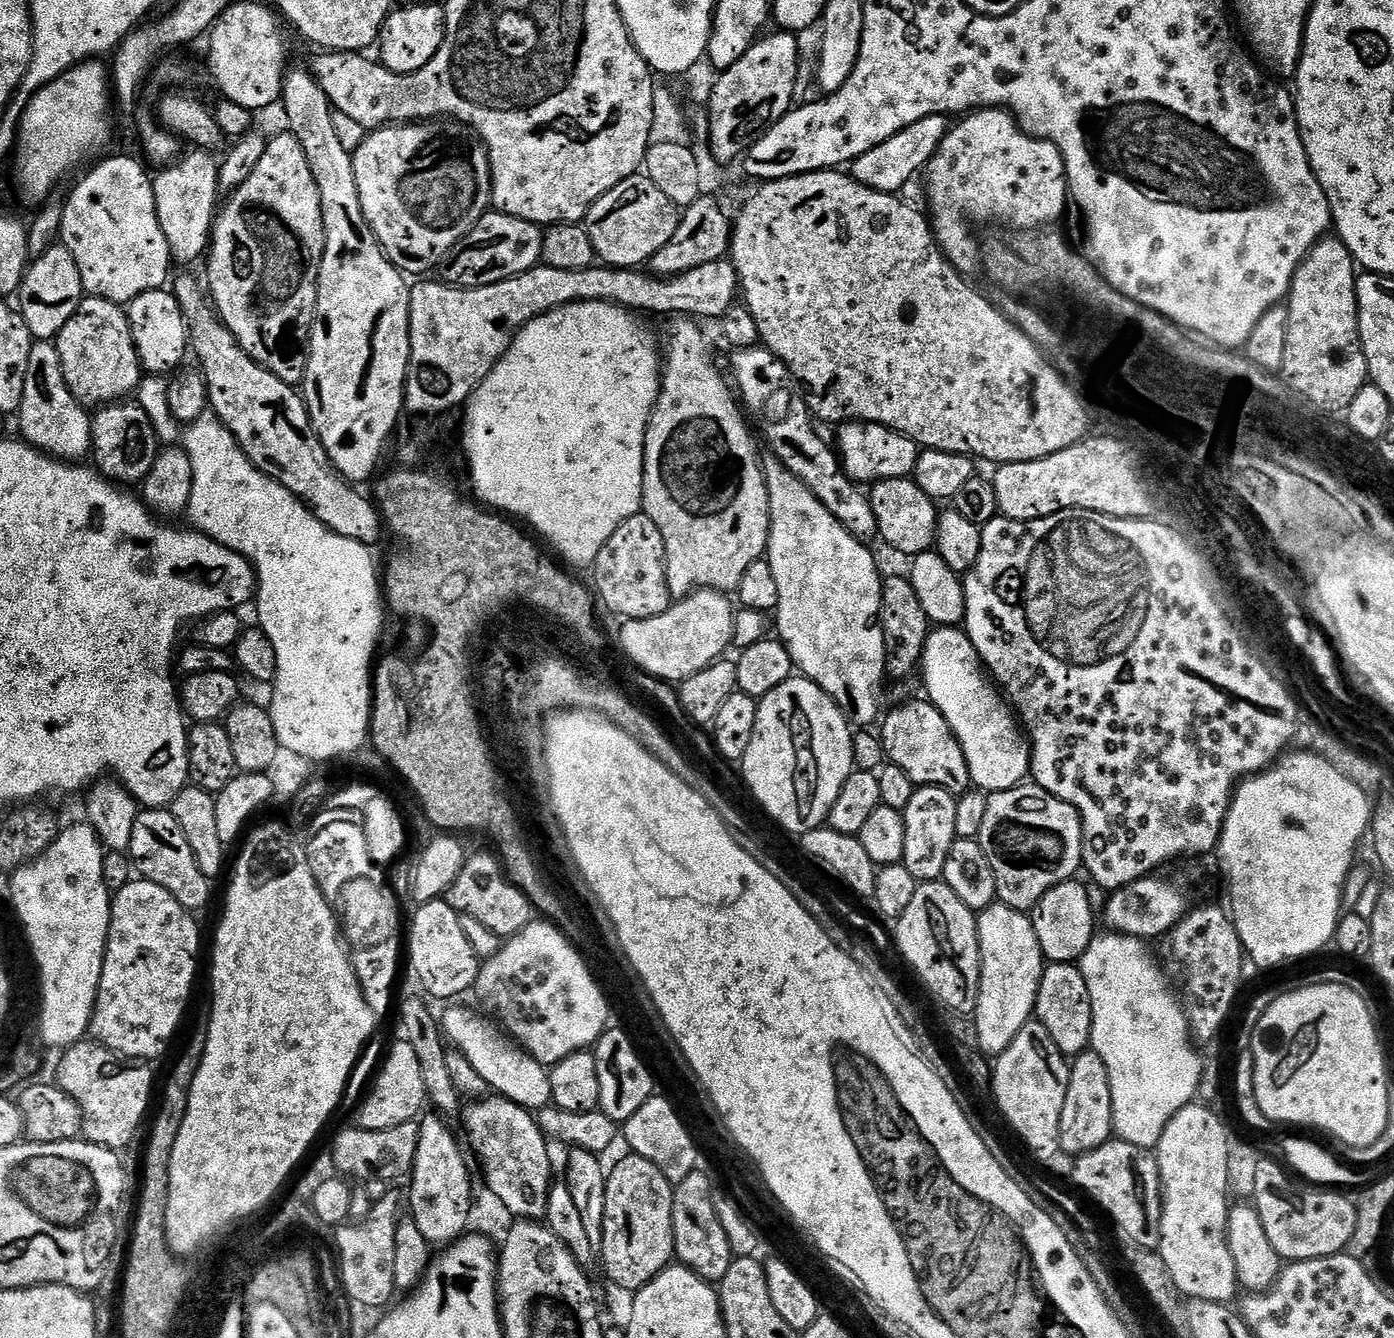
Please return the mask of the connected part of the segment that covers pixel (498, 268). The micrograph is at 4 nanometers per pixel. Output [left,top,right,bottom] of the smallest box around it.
[447,210,544,288]

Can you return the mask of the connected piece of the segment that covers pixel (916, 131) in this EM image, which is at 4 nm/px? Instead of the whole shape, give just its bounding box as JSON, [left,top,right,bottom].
[850,115,950,193]

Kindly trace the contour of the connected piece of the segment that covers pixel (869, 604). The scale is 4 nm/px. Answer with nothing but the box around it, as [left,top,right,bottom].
[762,454,886,730]

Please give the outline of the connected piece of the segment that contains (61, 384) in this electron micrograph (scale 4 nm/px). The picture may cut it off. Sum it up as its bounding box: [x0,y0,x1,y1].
[18,340,92,462]

